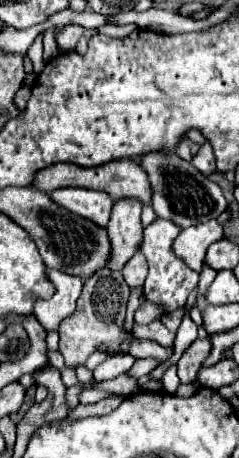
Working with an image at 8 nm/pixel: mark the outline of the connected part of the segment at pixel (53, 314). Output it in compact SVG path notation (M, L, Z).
M47 270L47 276L55 286L55 294L49 300L37 300L33 314L43 324L43 328L59 328L61 320L65 320L65 316L71 316L71 312L75 310L83 280L59 270Z

